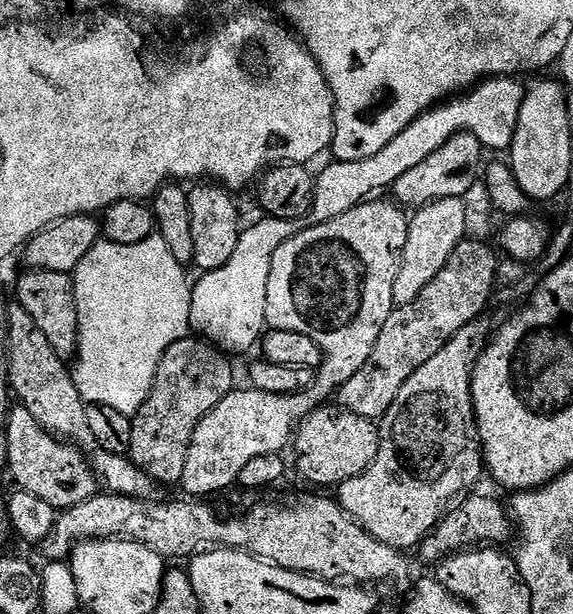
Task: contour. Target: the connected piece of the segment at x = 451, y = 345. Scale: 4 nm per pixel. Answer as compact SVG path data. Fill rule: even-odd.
M482 317L463 325L463 329L459 329L459 333L455 333L455 337L451 337L451 341L447 341L447 345L443 345L443 349L439 349L427 365L419 365L419 369L407 377L403 389L399 389L399 397L395 397L391 409L387 409L385 416L379 420L379 453L375 453L375 461L371 461L362 475L338 483L335 488L335 498L341 508L364 531L371 533L375 541L383 541L383 545L391 545L396 551L409 553L413 546L414 550L424 543L425 538L445 518L454 500L462 494L460 491L472 492L481 475L483 479L483 456L481 441L477 438L471 381L477 356L484 351L491 338L487 320Z

